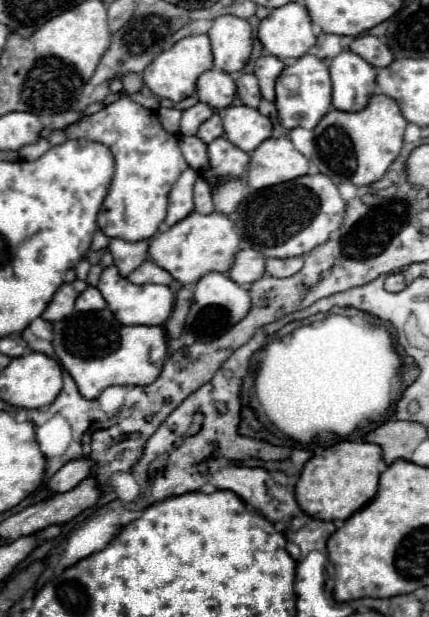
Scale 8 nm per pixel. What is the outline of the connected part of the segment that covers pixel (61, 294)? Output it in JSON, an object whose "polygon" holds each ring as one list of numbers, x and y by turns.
{"polygon":[[75,279,73,283,63,283,57,293,53,295,51,303,47,305,47,309,43,311,43,319,45,321,59,321,61,317,69,317,69,313,73,313,75,309,75,299,81,291,87,289,85,281]]}

